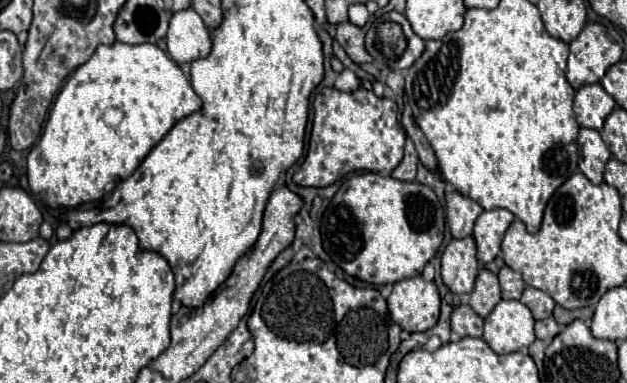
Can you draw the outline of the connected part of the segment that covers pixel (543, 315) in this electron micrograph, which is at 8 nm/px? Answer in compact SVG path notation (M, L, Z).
M527 287L523 291L521 303L531 309L535 319L547 319L547 317L551 317L553 315L553 307L555 307L555 301L547 293L543 293L543 291L535 289L535 287Z

